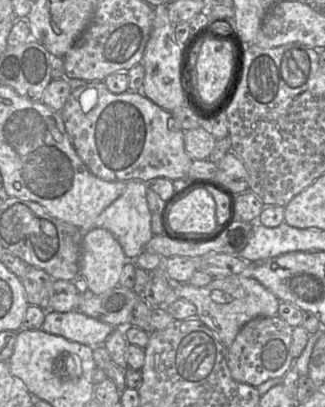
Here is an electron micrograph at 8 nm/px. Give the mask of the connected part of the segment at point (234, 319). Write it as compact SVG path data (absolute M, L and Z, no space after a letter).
M245 275L218 277L203 287L195 287L188 282L173 284L178 298L186 299L196 306L196 317L216 334L227 349L246 323L257 317L276 316L281 303L259 281Z

